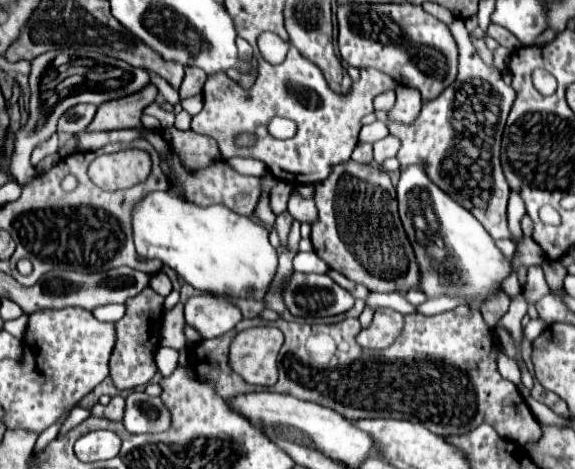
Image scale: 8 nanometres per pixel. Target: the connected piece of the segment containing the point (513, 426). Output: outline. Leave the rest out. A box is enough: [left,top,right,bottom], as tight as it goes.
[267,305,541,445]

